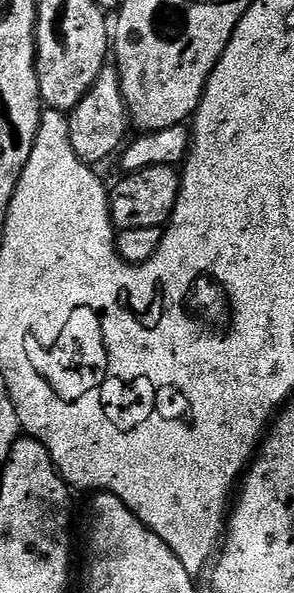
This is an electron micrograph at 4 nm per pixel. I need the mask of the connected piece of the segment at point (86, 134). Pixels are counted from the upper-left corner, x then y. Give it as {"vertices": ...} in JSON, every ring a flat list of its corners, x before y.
{"vertices":[[114,66,104,67,95,86,91,87,89,93,70,112,68,123,73,151,77,153,79,160,91,167,105,162,115,150,116,154,124,146,125,140,128,138,129,116,123,100,119,73]]}

